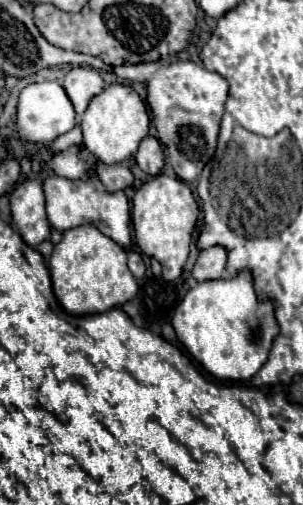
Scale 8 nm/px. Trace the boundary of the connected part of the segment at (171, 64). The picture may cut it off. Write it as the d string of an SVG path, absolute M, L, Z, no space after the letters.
M165 59L157 63L121 65L115 69L121 79L141 81L147 87L147 105L157 127L157 139L167 147L171 165L183 181L193 181L213 157L217 147L219 125L223 117L223 105L227 101L229 83L215 71L207 71L203 65L181 59Z

